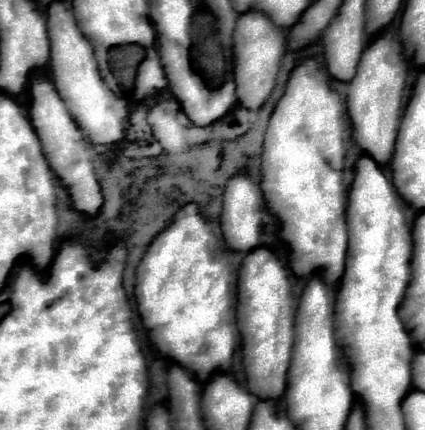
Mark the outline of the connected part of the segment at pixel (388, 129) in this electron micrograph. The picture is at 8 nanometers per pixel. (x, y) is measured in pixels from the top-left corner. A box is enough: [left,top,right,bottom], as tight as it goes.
[348,32,406,166]

